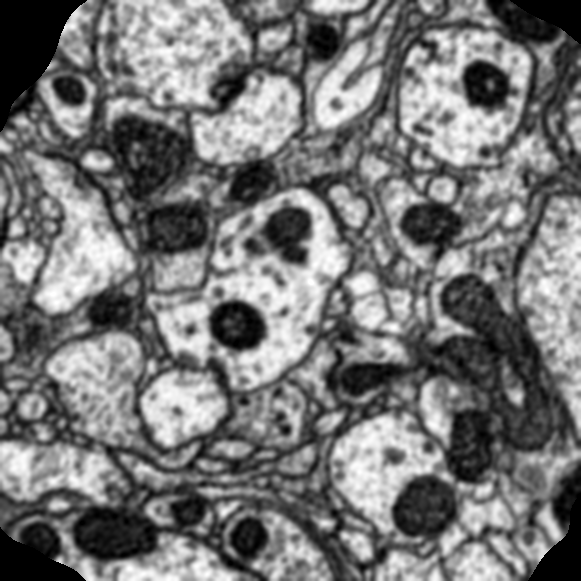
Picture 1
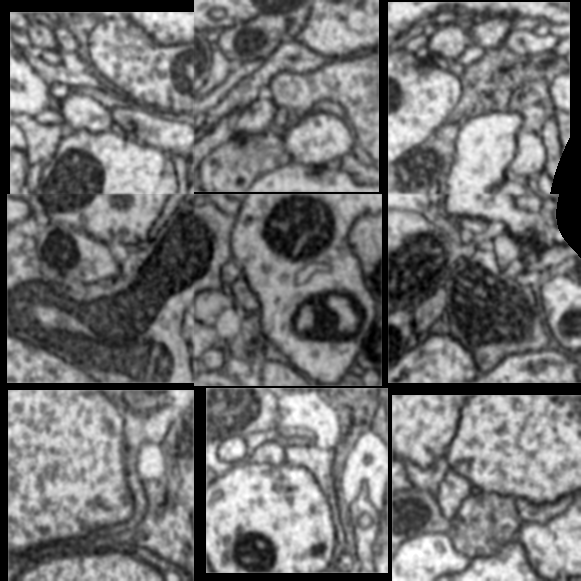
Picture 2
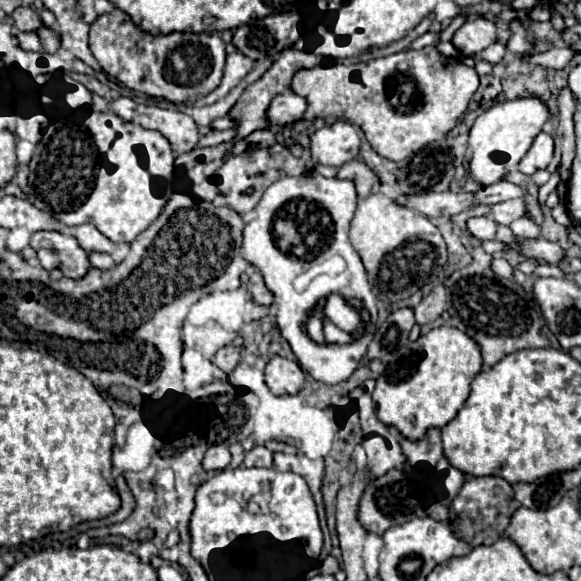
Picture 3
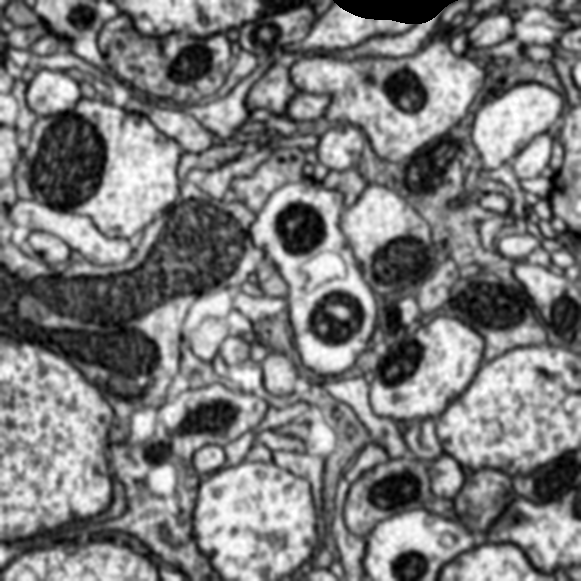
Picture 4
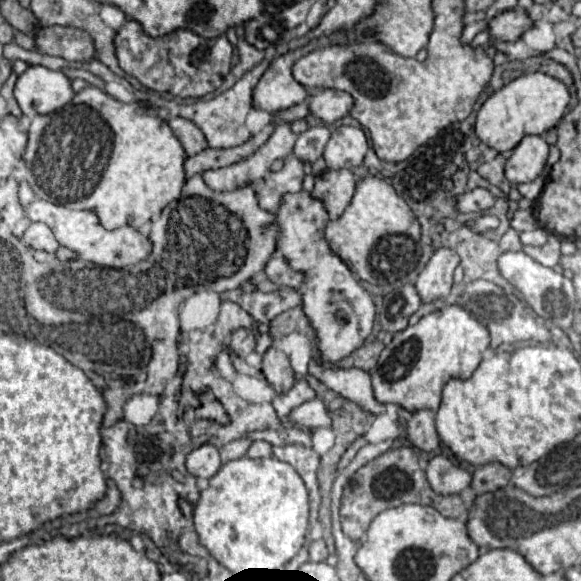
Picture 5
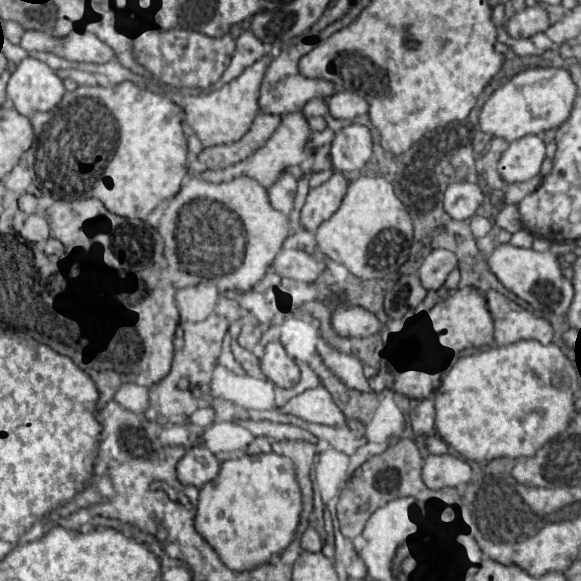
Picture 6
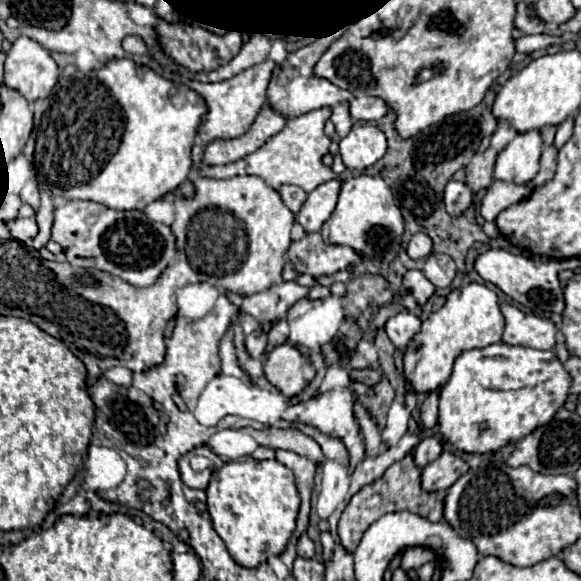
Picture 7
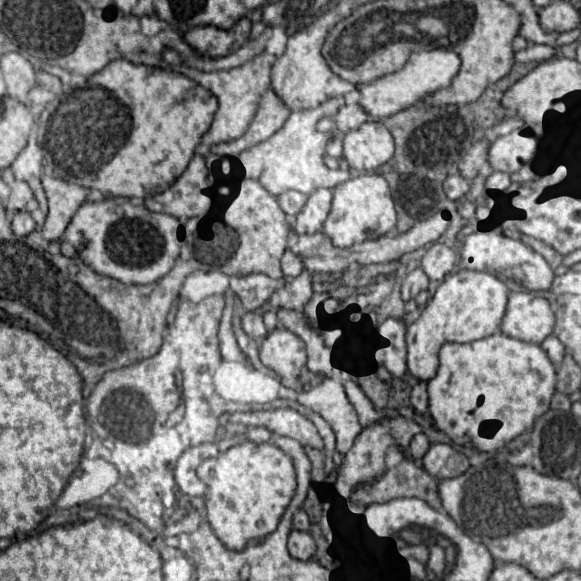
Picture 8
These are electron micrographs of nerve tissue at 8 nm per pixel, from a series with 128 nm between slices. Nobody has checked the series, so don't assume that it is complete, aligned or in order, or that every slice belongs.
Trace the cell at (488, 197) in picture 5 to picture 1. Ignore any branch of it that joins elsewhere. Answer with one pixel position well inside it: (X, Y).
(50, 208)

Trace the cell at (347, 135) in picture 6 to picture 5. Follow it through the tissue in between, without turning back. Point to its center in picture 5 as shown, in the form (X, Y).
(348, 146)

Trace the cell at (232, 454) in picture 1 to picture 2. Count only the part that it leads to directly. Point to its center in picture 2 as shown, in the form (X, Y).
(256, 119)

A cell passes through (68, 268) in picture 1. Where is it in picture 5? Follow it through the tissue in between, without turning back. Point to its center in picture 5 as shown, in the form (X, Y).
(533, 104)

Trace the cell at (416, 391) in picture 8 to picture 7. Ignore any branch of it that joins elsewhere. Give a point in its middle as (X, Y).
(429, 409)

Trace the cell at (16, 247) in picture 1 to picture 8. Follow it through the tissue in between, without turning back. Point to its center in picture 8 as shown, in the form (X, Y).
(509, 154)

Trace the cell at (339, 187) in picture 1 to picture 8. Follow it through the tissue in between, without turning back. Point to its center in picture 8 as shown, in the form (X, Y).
(282, 351)

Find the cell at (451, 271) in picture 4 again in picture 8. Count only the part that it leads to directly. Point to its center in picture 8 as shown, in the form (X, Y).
(438, 263)

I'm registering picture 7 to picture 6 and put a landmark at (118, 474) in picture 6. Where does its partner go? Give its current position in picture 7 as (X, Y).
(124, 465)

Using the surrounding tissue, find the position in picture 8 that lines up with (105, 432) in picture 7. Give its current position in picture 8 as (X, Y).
(103, 444)

